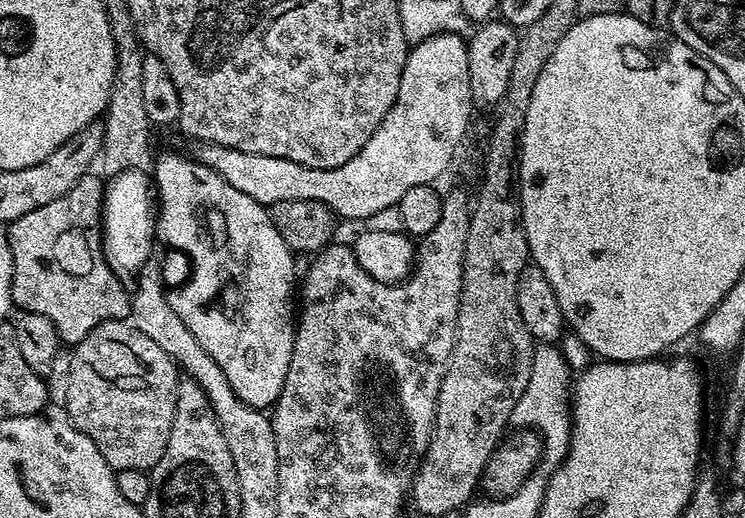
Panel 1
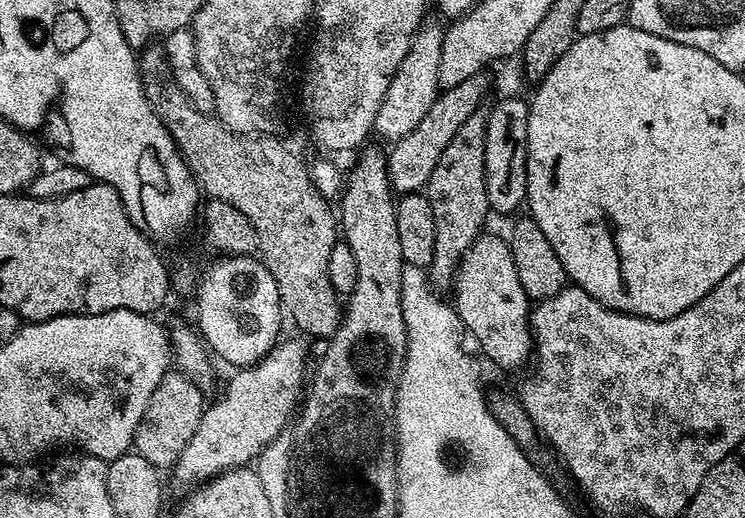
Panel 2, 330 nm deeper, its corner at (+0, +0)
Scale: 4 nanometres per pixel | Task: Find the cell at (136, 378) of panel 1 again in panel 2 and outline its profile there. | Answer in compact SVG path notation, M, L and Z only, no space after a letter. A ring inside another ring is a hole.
M169 370L158 382L158 388L146 406L146 414L136 431L134 450L146 462L161 470L171 469L180 460L182 450L186 450L186 442L194 438L194 430L202 422L202 414L206 407L205 393L193 380L186 378L178 370Z

